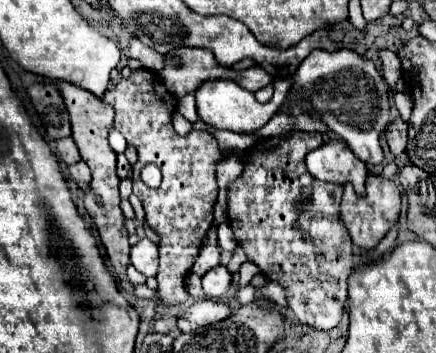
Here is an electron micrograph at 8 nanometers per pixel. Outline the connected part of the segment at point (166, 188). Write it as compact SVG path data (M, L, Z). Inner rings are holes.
M137 68L129 78L123 78L119 84L111 86L101 100L115 108L113 126L139 152L139 160L133 166L131 176L133 194L143 202L149 228L161 238L157 294L163 304L173 306L189 300L185 276L199 254L205 234L213 226L213 206L217 200L215 162L219 162L223 154L219 152L217 140L209 132L193 130L187 138L175 134L171 124L171 108L177 108L177 98L165 88L165 84L159 82L161 78L155 72ZM145 164L155 164L163 172L163 182L157 190L145 186L139 176Z

